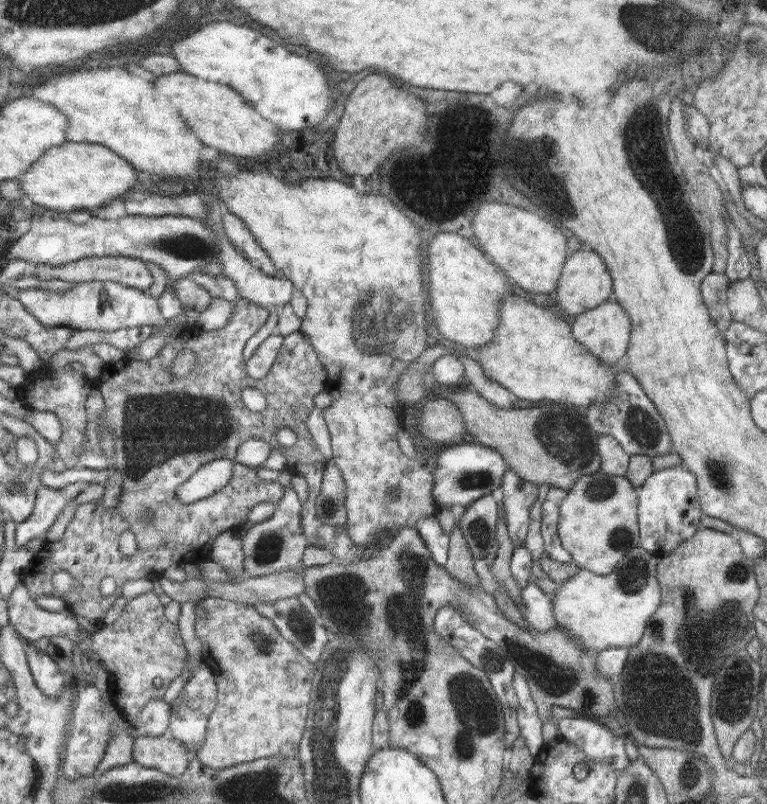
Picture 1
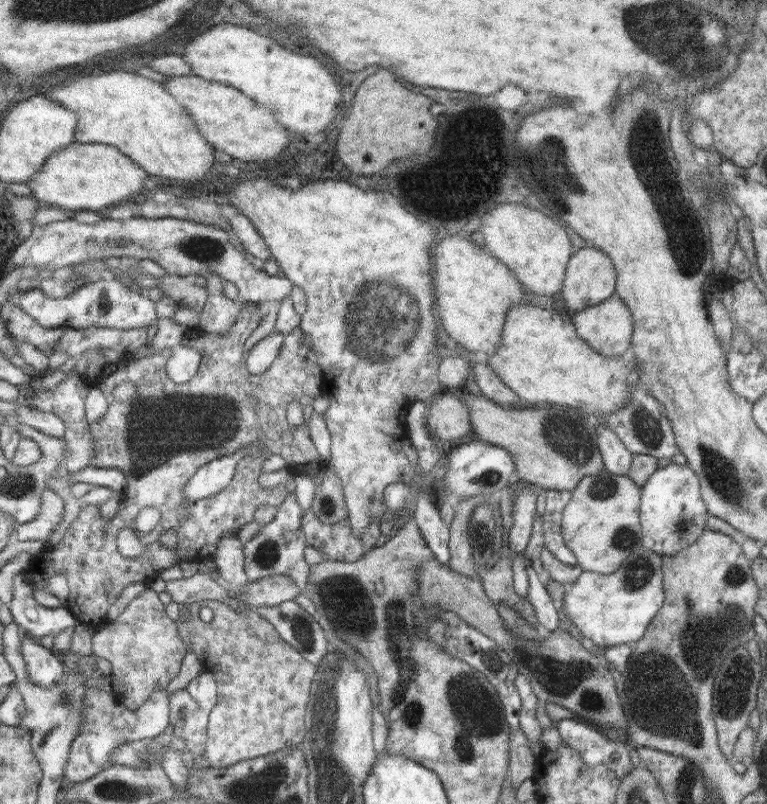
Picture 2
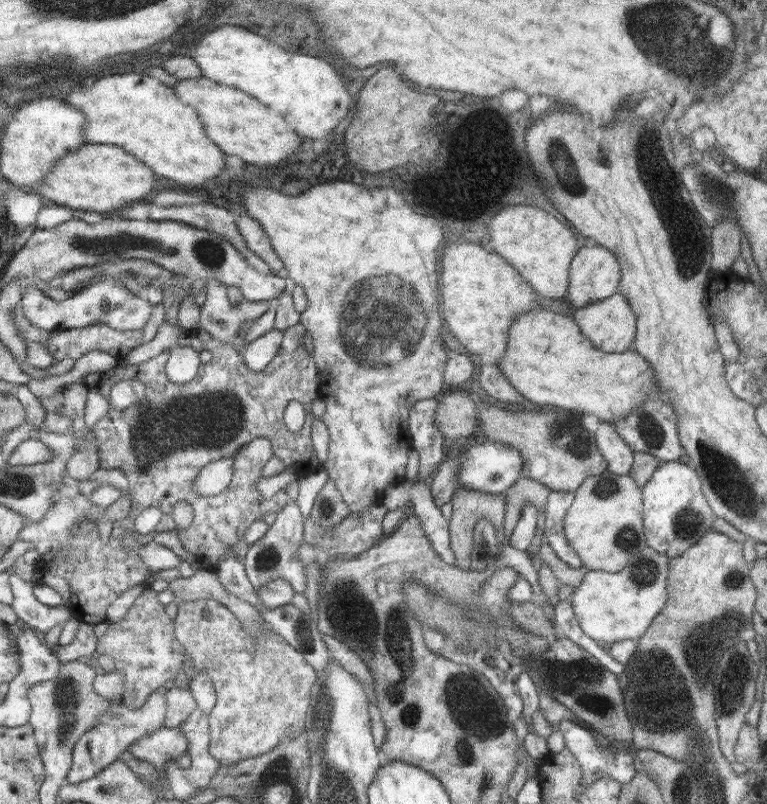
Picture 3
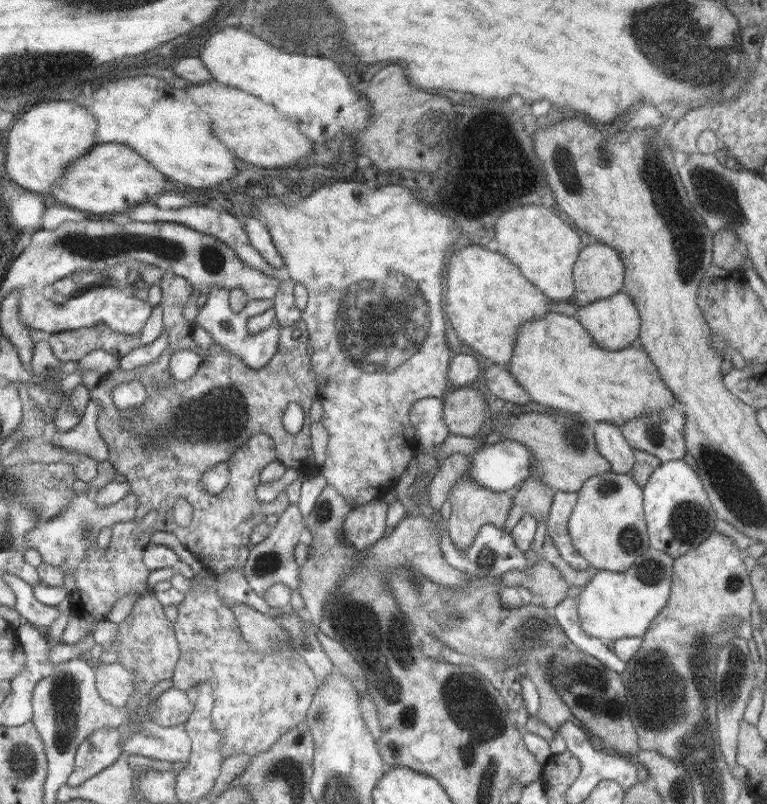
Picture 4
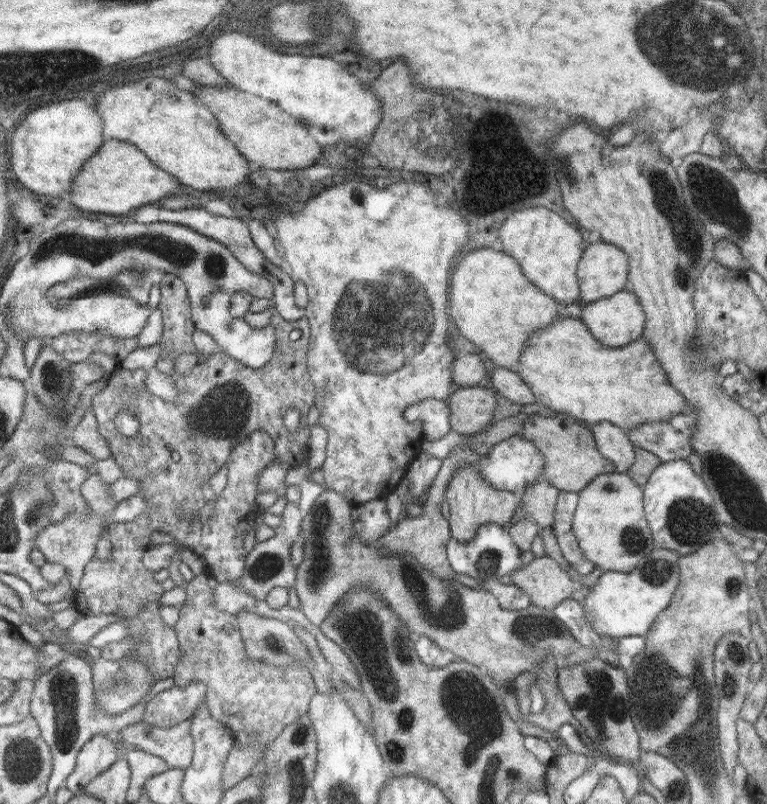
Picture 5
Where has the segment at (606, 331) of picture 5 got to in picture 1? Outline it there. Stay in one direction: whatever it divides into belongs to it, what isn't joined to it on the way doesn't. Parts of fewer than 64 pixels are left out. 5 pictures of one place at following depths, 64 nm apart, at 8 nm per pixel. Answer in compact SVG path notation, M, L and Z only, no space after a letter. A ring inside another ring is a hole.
M603 302L579 316L575 316L571 330L573 330L573 338L577 340L577 344L585 344L585 348L597 356L597 360L601 360L603 364L615 366L621 364L627 350L629 350L629 340L631 340L631 316L629 312L625 312L625 308L621 308L621 304L617 302Z

